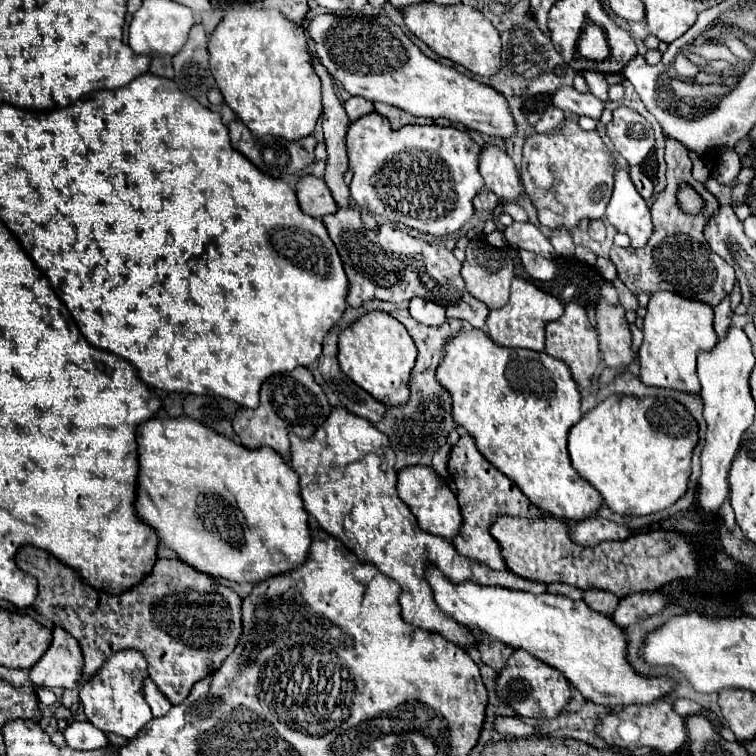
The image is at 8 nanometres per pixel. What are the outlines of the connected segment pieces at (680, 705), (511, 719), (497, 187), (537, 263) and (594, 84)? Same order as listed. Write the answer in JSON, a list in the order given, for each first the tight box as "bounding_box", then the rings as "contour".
[{"bounding_box":[674,700,702,718],"contour":[[[676,700],[676,702],[674,702],[674,710],[676,710],[682,718],[688,718],[688,716],[700,714],[700,712],[702,712],[702,706],[696,704],[694,700]]]},{"bounding_box":[494,716,534,738],"contour":[[[496,716],[494,718],[494,730],[502,736],[502,738],[508,738],[508,736],[522,736],[522,738],[531,737],[534,728],[528,724],[524,724],[524,720],[516,718],[516,716]]]},{"bounding_box":[480,144,524,202],"contour":[[[488,144],[480,154],[480,174],[486,182],[486,188],[492,190],[500,200],[518,202],[524,198],[524,186],[520,180],[514,162],[506,152]]]},{"bounding_box":[520,250,556,280],"contour":[[[520,250],[520,258],[522,258],[526,272],[532,278],[536,278],[536,280],[552,280],[554,278],[556,266],[554,266],[552,260],[542,258],[538,254],[532,254],[532,252],[526,252],[526,250]]]},{"bounding_box":[583,71,609,101],"contour":[[[585,71],[583,77],[590,87],[590,92],[602,101],[608,100],[609,85],[605,81],[605,74],[593,71]]]}]

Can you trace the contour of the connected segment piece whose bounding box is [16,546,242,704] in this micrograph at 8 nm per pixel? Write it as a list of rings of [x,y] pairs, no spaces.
[[[22,546],[16,552],[16,564],[22,572],[36,576],[40,584],[34,608],[78,640],[84,656],[84,680],[92,678],[114,652],[136,648],[148,658],[150,678],[158,690],[172,704],[180,704],[194,682],[212,674],[222,664],[242,632],[240,596],[182,560],[158,558],[150,574],[122,594],[108,594],[88,586],[70,566],[34,546]]]

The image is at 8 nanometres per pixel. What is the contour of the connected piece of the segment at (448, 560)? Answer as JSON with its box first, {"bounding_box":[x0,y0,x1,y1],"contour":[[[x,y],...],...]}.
{"bounding_box":[290,406,546,648],"contour":[[[338,406],[330,412],[324,428],[318,428],[318,432],[314,432],[314,436],[306,442],[296,440],[296,444],[290,446],[290,452],[292,470],[300,478],[300,496],[306,512],[322,530],[352,550],[358,560],[376,564],[382,574],[402,586],[400,606],[406,622],[424,630],[440,632],[454,644],[460,642],[462,648],[474,644],[476,640],[464,626],[444,616],[434,604],[432,590],[424,580],[426,564],[436,564],[454,584],[472,580],[478,584],[526,590],[532,594],[546,592],[544,584],[522,580],[510,570],[490,570],[486,564],[460,556],[452,542],[418,528],[414,514],[396,492],[396,470],[394,462],[388,460],[390,440],[368,420]]]}

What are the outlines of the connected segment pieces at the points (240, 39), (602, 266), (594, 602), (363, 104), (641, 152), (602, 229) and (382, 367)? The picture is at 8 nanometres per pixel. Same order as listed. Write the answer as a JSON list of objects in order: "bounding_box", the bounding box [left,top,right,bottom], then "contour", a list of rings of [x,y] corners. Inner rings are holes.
[{"bounding_box":[208,6,322,140],"contour":[[[232,6],[214,28],[208,38],[210,70],[216,78],[216,86],[224,96],[224,102],[234,110],[236,116],[254,132],[254,136],[280,136],[286,140],[298,140],[312,134],[318,116],[322,114],[320,104],[320,78],[310,62],[310,50],[304,28],[290,24],[286,16],[278,16],[274,10],[254,6]]]},{"bounding_box":[595,257,618,282],"contour":[[[598,257],[595,267],[600,276],[608,282],[614,282],[618,278],[617,270],[609,259]]]},{"bounding_box":[584,590,618,614],"contour":[[[586,590],[584,592],[584,602],[596,612],[612,614],[614,608],[618,606],[618,596],[610,594],[610,592],[604,592],[604,590]]]},{"bounding_box":[344,98,374,122],"contour":[[[348,98],[348,100],[344,102],[344,110],[346,110],[348,118],[354,122],[354,120],[358,120],[360,116],[372,112],[374,106],[372,106],[368,100],[362,100],[362,98]]]},{"bounding_box":[606,106,654,166],"contour":[[[620,106],[612,114],[614,118],[606,126],[606,134],[616,152],[624,156],[630,166],[638,166],[654,146],[654,130],[632,108]]]},{"bounding_box":[588,220,606,240],"contour":[[[590,220],[588,224],[588,234],[594,238],[594,240],[604,240],[606,238],[606,226],[602,220]]]},{"bounding_box":[338,310,416,406],"contour":[[[372,310],[358,318],[338,336],[338,364],[360,388],[370,392],[386,406],[400,406],[408,400],[410,370],[416,360],[416,346],[406,328],[386,312]]]}]

